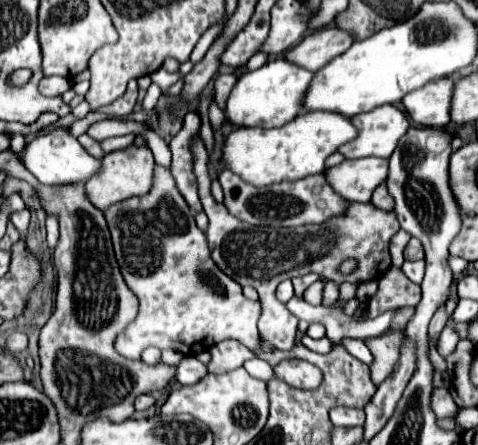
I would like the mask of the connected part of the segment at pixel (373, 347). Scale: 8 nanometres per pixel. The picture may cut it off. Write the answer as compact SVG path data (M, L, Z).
M403 331L383 333L379 337L369 337L363 341L375 357L373 367L371 367L371 379L373 379L373 383L379 385L385 377L389 377L393 373L393 367L397 365L399 357L401 357Z

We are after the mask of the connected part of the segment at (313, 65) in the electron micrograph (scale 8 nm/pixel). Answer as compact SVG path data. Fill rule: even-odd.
M321 27L309 33L297 47L285 53L285 59L305 67L309 71L319 71L337 55L343 55L355 41L353 33L347 33L339 27Z

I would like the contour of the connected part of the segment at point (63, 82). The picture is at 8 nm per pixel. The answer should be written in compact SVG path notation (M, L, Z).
M43 77L39 83L41 95L47 95L47 97L59 97L67 89L71 89L71 81L65 77Z

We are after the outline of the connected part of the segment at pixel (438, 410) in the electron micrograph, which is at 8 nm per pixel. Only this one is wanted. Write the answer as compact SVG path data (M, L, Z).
M435 389L433 395L431 395L431 407L433 407L437 419L455 417L457 411L459 411L459 407L453 401L453 397L449 395L449 389Z

